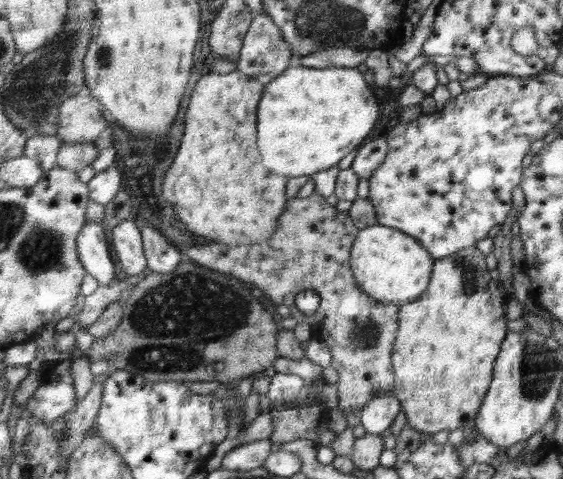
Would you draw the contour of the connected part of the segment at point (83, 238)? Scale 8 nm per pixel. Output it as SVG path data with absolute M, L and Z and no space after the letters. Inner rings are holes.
M95 222L87 224L78 236L78 252L82 263L89 274L96 276L97 282L101 286L117 280L114 273L115 265L109 255L106 240L103 227Z

